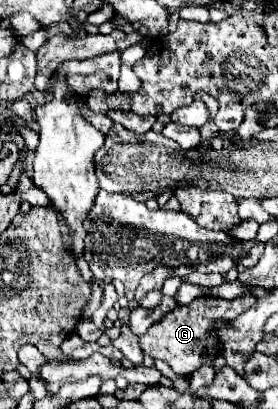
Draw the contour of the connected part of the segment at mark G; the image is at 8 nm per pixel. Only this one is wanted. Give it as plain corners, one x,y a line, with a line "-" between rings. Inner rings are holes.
210,293
196,297
190,305
186,307
176,307
168,315
164,315
160,321
156,321
142,337
140,337
140,347
144,355
156,357
166,361
176,375
190,375
192,371
200,369
204,365
204,357
208,355
210,361
216,361
220,355
220,339
218,339
218,329
216,321
224,319
230,321
236,315
244,313
248,307
256,303
256,297
236,297
236,299
222,299
214,297

